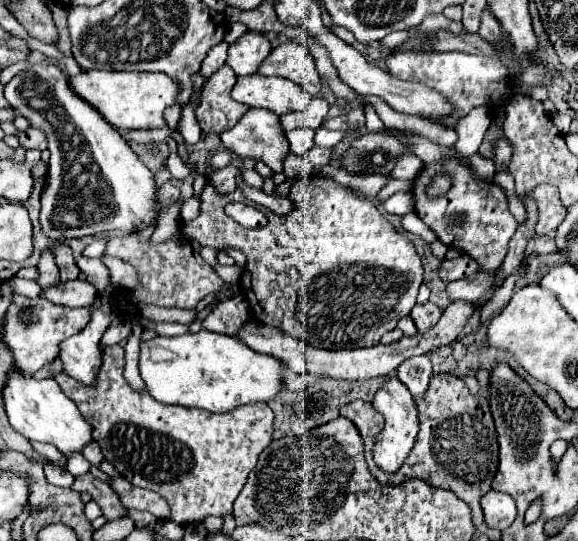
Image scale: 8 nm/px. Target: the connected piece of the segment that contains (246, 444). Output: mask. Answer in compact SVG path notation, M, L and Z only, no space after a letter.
M116 344L104 348L96 384L84 386L66 372L58 372L54 380L92 424L94 440L100 444L104 458L130 484L164 496L176 524L192 524L202 522L206 516L230 514L260 452L272 442L274 412L266 402L244 404L226 414L166 406L148 392L134 392L124 380L122 370L124 348Z

